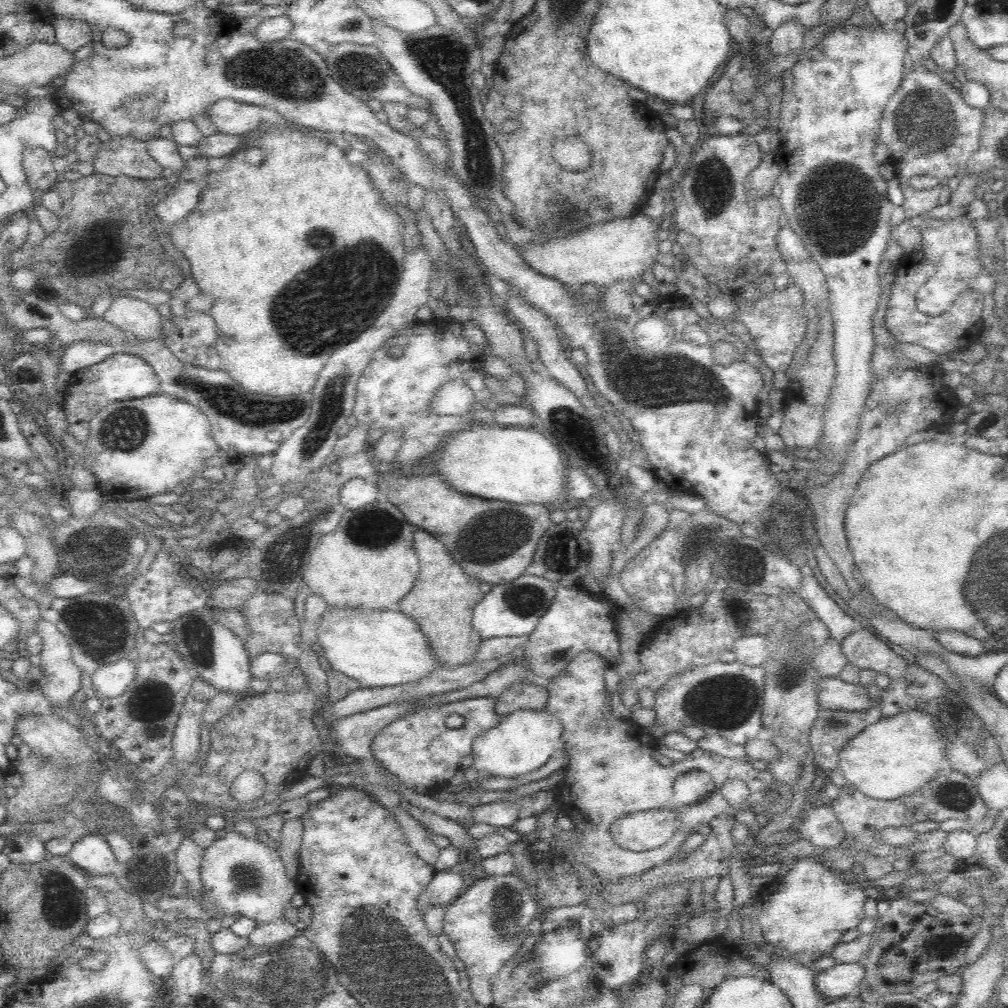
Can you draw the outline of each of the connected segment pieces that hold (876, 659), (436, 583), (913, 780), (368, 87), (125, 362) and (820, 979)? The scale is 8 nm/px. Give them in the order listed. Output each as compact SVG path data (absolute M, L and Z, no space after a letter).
M864 627L854 629L841 640L841 647L847 662L858 668L870 668L891 680L906 676L909 664L888 645L885 640Z
M416 530L413 542L420 556L420 570L412 590L400 600L400 610L420 624L438 665L456 666L472 662L482 644L482 637L471 623L474 606L485 596L480 592L480 580L470 578L450 558L442 542L428 532Z
M919 710L900 712L894 716L884 716L874 724L864 727L840 749L837 770L852 785L866 796L878 800L894 800L914 792L938 772L945 762L945 740L938 736L938 730L929 716Z
M343 43L335 47L325 59L330 75L342 89L352 93L364 102L379 100L382 103L397 102L405 104L409 109L414 109L412 102L420 100L420 97L410 93L404 82L399 79L390 64L382 57L378 48L362 44Z
M116 351L102 362L76 371L70 380L72 382L67 382L64 401L61 404L69 423L68 433L82 444L88 438L92 417L107 404L124 399L144 398L156 394L159 390L159 377L148 361L142 357L138 358L138 355L130 356L129 353L122 354Z
M859 962L836 963L822 974L815 976L815 988L820 995L840 998L858 988L864 976L864 969Z

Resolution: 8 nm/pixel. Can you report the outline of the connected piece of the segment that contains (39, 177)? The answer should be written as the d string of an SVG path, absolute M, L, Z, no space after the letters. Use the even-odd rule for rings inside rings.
M24 145L21 165L32 191L44 193L53 189L58 172L53 167L54 155L41 146Z

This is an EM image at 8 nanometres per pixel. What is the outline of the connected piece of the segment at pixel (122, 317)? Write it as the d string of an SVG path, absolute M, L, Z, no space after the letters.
M130 295L113 298L102 317L138 339L149 341L162 337L160 332L164 320L156 307Z

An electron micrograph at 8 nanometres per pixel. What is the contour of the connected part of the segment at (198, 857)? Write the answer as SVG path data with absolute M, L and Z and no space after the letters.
M185 836L180 846L175 850L175 863L177 872L184 877L184 888L197 890L203 894L203 883L201 882L200 867L205 848Z

